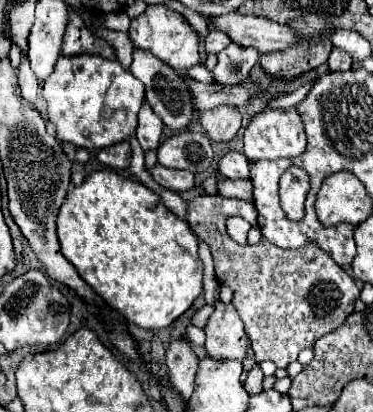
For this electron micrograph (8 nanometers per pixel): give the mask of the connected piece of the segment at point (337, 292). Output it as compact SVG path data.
M203 195L189 201L187 221L197 237L209 243L215 275L221 285L227 285L233 295L233 305L245 323L245 331L251 339L255 351L255 361L273 361L277 367L287 367L297 359L299 351L313 347L313 343L335 331L351 313L357 299L355 289L345 289L337 283L325 299L313 299L309 293L313 285L309 281L353 281L329 255L323 255L313 245L301 249L279 249L273 247L265 237L259 245L239 245L227 235L226 220L229 216L239 215L257 225L257 211L253 200Z

